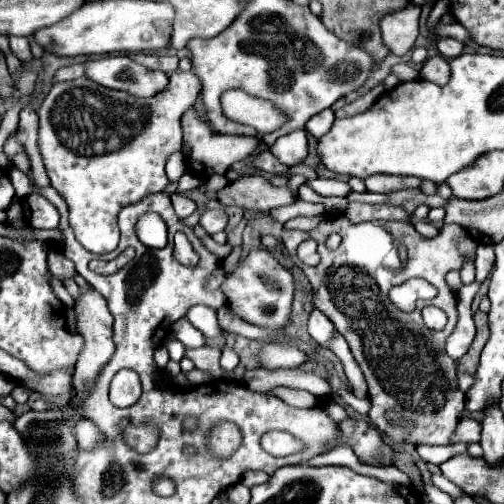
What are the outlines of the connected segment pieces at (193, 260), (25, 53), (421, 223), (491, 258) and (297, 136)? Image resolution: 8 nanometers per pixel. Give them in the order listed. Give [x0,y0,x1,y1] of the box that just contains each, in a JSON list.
[[173,232,199,264],[9,38,33,64],[415,220,437,238],[475,244,495,282],[271,130,307,166]]

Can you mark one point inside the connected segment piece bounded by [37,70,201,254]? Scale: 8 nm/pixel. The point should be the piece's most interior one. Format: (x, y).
(103, 149)

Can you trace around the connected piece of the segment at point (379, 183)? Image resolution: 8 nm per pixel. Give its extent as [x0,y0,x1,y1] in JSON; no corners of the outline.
[367,174,421,194]

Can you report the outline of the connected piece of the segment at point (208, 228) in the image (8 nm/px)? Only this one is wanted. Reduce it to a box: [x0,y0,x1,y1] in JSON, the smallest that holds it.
[199,208,227,236]

